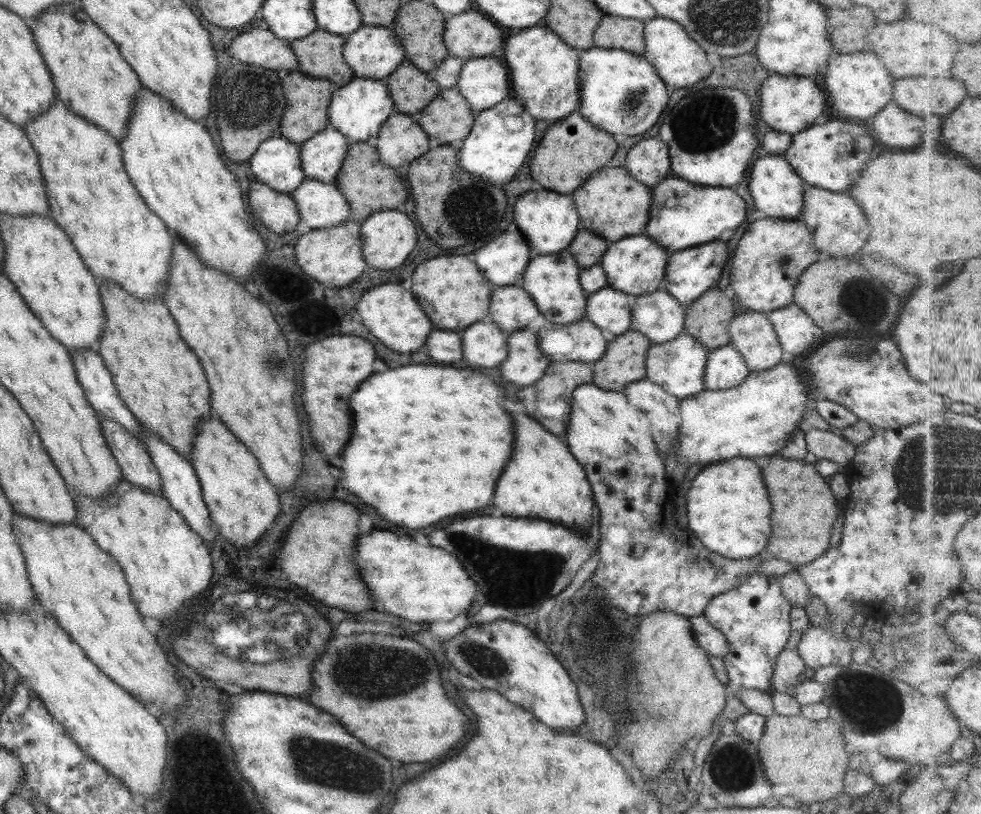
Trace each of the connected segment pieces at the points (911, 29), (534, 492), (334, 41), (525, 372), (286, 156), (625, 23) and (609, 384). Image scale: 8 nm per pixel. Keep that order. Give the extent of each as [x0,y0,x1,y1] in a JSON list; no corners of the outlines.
[[867,20,959,78],[493,414,593,533],[288,29,353,87],[499,330,551,387],[248,135,304,192],[593,18,644,55],[591,330,651,390]]

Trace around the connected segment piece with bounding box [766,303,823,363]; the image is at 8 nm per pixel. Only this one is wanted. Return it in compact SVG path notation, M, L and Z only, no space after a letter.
M793 303L766 315L782 350L781 363L795 362L823 342L821 330Z

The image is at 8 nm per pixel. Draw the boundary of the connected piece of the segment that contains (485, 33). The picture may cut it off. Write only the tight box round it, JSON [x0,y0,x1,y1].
[442,12,501,59]

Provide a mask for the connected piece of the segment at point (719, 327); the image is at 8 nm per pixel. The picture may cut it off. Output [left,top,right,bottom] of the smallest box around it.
[683,290,733,350]

